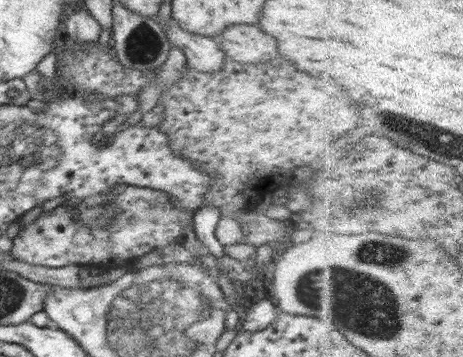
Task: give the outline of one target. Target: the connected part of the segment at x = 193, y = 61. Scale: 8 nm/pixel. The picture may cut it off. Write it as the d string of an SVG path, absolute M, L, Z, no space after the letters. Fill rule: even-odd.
M172 17L167 21L169 28L166 35L169 44L183 51L189 67L203 73L218 72L225 61L229 60L215 39L189 33L190 31L183 29Z

